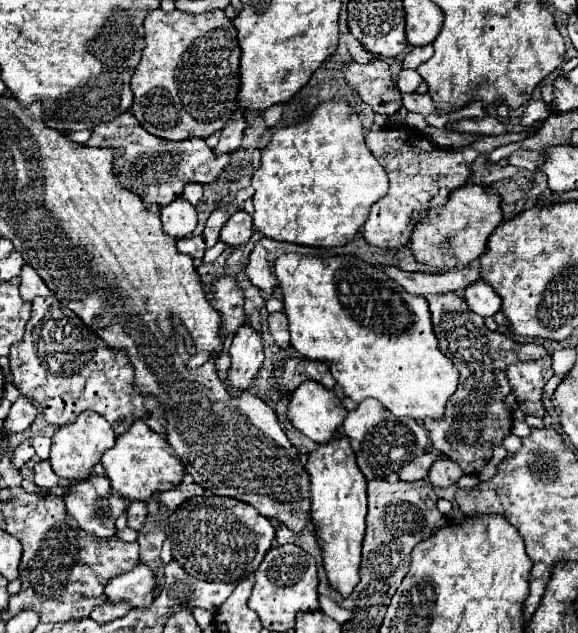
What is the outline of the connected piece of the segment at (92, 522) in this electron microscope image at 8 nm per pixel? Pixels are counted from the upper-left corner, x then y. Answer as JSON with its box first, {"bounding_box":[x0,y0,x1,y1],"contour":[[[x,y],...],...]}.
{"bounding_box":[64,473,128,537],"contour":[[[94,473],[88,479],[74,481],[70,485],[70,489],[66,491],[64,501],[66,501],[68,515],[72,515],[84,531],[90,531],[90,533],[94,533],[98,537],[110,537],[110,535],[114,535],[116,533],[114,523],[116,523],[116,519],[128,507],[128,501],[122,499],[122,495],[114,493],[114,489],[110,485],[110,479],[106,475],[94,475]]]}

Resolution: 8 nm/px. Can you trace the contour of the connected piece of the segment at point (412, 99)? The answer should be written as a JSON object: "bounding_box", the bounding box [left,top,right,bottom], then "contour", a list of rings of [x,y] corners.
{"bounding_box":[402,93,438,115],"contour":[[[428,93],[424,95],[404,95],[402,97],[402,105],[408,109],[408,111],[414,111],[414,113],[422,113],[422,115],[430,115],[430,113],[438,113],[438,107],[436,103],[432,101],[432,97]]]}

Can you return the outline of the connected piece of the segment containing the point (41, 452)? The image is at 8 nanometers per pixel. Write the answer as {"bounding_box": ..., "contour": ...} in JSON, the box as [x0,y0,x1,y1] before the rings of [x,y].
{"bounding_box":[30,436,51,460],"contour":[[[36,436],[30,439],[32,446],[34,447],[36,454],[41,460],[49,458],[51,449],[51,439],[43,436]]]}

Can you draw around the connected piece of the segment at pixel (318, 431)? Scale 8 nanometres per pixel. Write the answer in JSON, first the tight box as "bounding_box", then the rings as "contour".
{"bounding_box":[288,379,346,443],"contour":[[[306,379],[288,395],[288,419],[290,419],[290,423],[316,443],[330,441],[332,435],[336,433],[336,429],[342,425],[344,417],[346,417],[346,409],[342,407],[336,393],[328,391],[318,381]]]}

